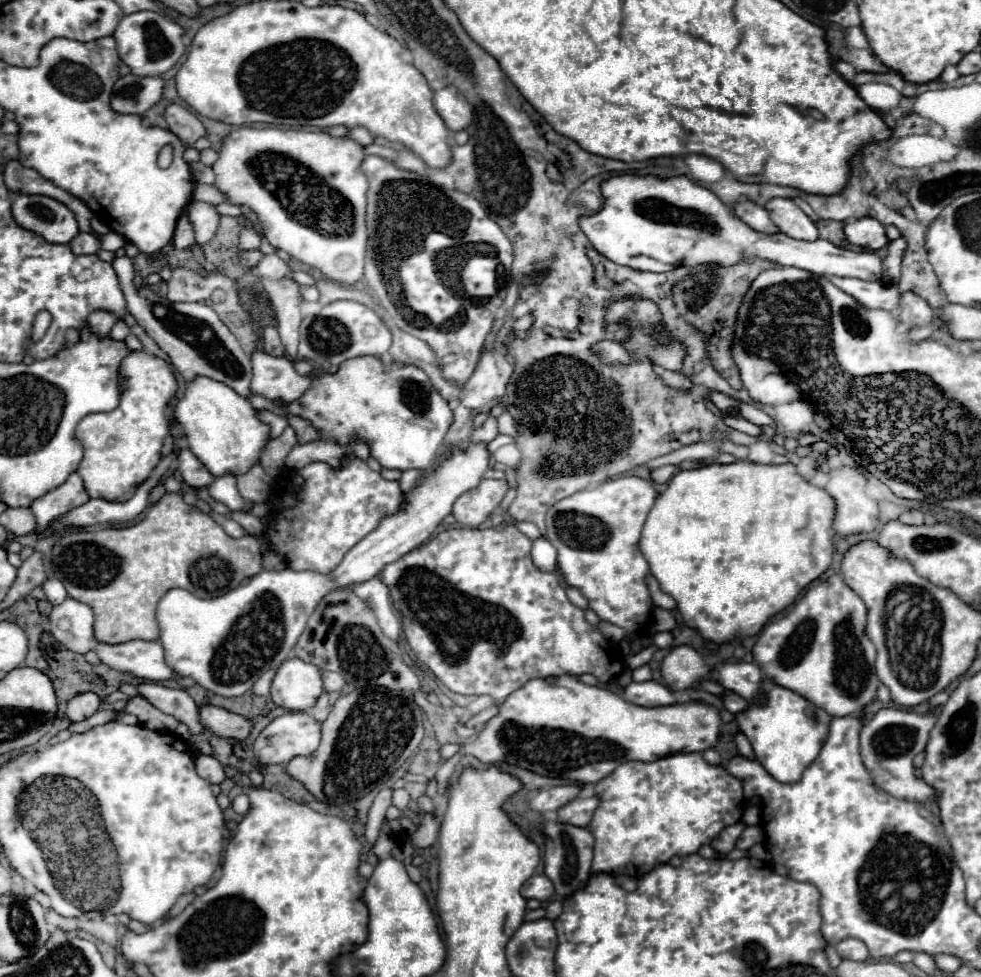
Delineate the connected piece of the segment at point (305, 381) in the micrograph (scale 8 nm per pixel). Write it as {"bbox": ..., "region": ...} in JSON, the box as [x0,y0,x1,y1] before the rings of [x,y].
{"bbox":[251,351,313,403],"region":[[[263,351],[253,353],[251,391],[271,401],[293,403],[311,387],[313,379],[299,375],[285,357],[271,357]]]}

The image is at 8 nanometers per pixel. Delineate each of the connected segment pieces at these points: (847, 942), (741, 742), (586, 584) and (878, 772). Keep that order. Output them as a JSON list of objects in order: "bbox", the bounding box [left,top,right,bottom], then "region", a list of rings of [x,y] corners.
[{"bbox":[835,939,869,961],"region":[[[843,939],[835,945],[837,953],[843,957],[843,959],[855,959],[855,961],[867,961],[869,959],[869,951],[865,947],[865,943],[861,943],[859,939]]]},{"bbox":[735,733,755,759],"region":[[[737,733],[735,741],[737,741],[737,749],[739,749],[739,753],[741,753],[745,759],[755,759],[755,753],[753,753],[753,749],[751,749],[751,743],[749,743],[749,739],[747,739],[745,735]]]},{"bbox":[547,477,659,633],"region":[[[619,477],[603,485],[597,485],[593,489],[577,491],[561,499],[559,503],[555,503],[547,513],[547,539],[557,549],[559,571],[565,575],[567,585],[577,587],[589,601],[589,607],[603,621],[619,625],[627,633],[635,633],[651,625],[653,599],[645,583],[645,577],[649,575],[649,565],[643,553],[639,551],[639,533],[641,533],[645,517],[651,511],[657,495],[659,491],[655,489],[653,481],[647,481],[641,477]]]},{"bbox":[859,709,937,803],"region":[[[881,709],[875,713],[875,717],[869,723],[863,725],[859,733],[859,751],[863,765],[873,775],[877,787],[891,793],[893,797],[903,797],[917,803],[923,803],[927,799],[937,799],[933,787],[929,787],[923,779],[917,779],[913,773],[913,757],[925,749],[935,719],[937,713],[919,715],[905,709]]]}]

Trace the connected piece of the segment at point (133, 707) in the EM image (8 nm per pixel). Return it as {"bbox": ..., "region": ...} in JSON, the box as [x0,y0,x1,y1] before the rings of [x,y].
{"bbox":[123,697,177,733],"region":[[[133,697],[131,701],[127,701],[127,705],[123,707],[125,713],[137,715],[139,723],[147,729],[153,731],[169,731],[173,733],[177,729],[177,719],[171,715],[165,715],[163,711],[159,711],[157,707],[153,707],[149,701],[145,701],[143,697]]]}

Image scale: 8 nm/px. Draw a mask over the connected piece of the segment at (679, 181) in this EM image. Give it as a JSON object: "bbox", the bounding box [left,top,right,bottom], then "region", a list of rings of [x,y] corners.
{"bbox":[581,175,883,281],"region":[[[621,175],[601,185],[605,203],[599,213],[581,217],[581,231],[607,259],[639,271],[663,273],[679,265],[719,263],[735,265],[747,257],[761,257],[779,265],[799,267],[817,275],[855,277],[877,281],[883,277],[883,259],[873,251],[849,251],[825,239],[799,241],[783,233],[763,235],[731,215],[709,189],[687,177],[657,179],[653,175]]]}

